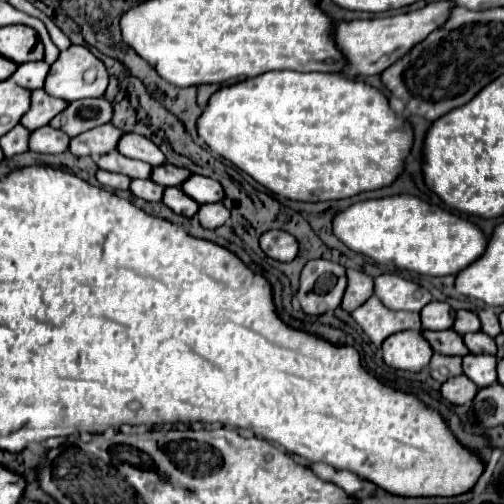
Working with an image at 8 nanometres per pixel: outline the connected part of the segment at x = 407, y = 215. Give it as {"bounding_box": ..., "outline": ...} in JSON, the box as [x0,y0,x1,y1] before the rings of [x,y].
{"bounding_box":[332,194,486,276],"outline":[[[408,194],[356,202],[332,218],[332,232],[344,246],[376,260],[378,264],[394,264],[396,268],[426,276],[458,274],[482,256],[486,246],[480,228]]]}

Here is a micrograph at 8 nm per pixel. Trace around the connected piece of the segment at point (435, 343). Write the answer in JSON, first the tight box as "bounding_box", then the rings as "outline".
{"bounding_box":[422,330,468,356],"outline":[[[422,330],[422,336],[428,340],[430,348],[444,356],[466,356],[468,350],[462,342],[462,336],[454,330],[442,330],[442,332],[430,332]]]}

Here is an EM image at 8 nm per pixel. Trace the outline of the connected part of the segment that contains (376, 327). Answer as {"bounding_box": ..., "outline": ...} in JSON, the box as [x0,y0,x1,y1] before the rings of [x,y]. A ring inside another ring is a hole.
{"bounding_box":[352,298,422,346],"outline":[[[378,298],[366,300],[360,308],[352,312],[356,324],[364,330],[364,334],[380,346],[388,336],[402,330],[422,330],[420,314],[416,312],[392,312]]]}

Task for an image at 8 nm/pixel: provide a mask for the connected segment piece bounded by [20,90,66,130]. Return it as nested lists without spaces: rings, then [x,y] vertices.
[[[32,90],[30,96],[30,110],[22,116],[22,126],[26,126],[28,130],[36,130],[46,126],[58,112],[62,112],[66,108],[64,100],[52,98],[48,96],[44,90]]]

